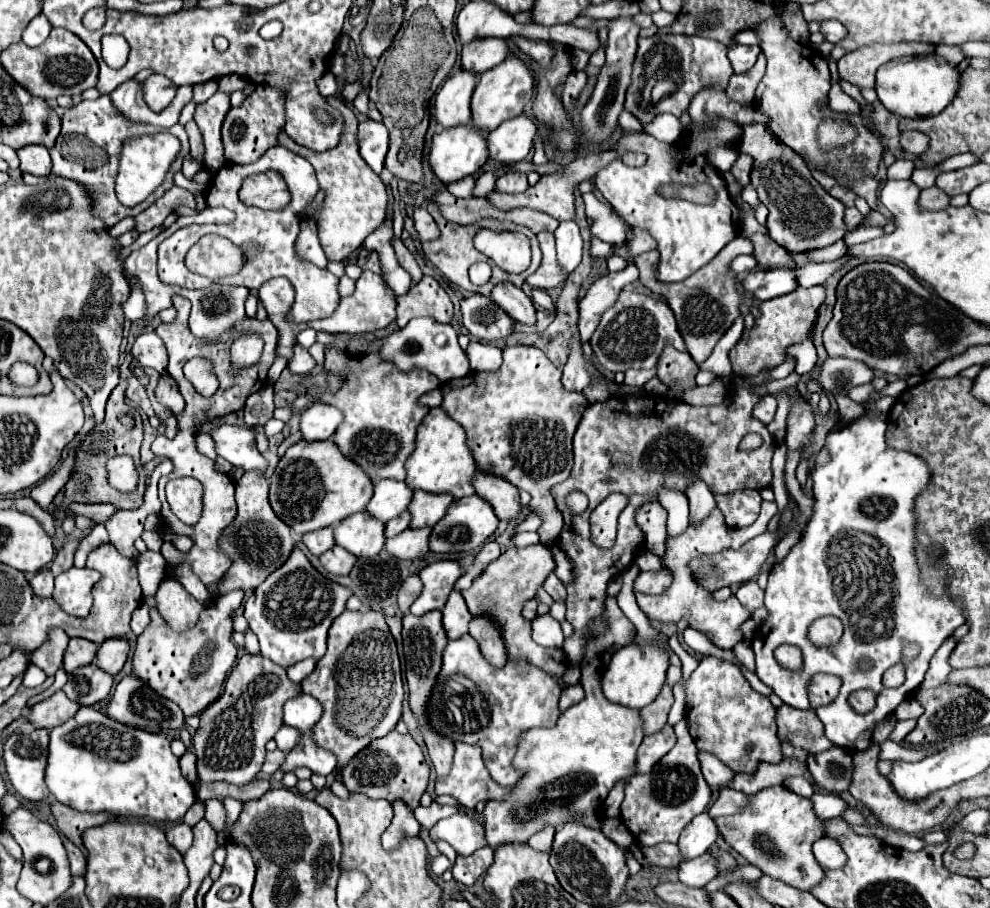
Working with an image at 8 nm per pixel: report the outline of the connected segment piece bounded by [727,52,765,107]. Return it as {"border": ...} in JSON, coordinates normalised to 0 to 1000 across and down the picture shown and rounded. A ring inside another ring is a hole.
{"border":[[[769,57],[759,78],[755,78],[753,83],[740,83],[738,85],[736,96],[734,96],[734,105],[738,105],[738,109],[746,116],[753,116],[753,118],[761,116],[763,98],[771,85],[771,80],[773,80],[773,62]]]}

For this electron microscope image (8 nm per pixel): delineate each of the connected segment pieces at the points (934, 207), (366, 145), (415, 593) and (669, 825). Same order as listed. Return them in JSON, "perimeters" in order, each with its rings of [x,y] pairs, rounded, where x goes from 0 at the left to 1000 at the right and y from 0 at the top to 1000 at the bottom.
{"perimeters":[[[[938,206],[930,210],[927,225],[936,232],[951,232],[959,226],[959,217],[955,217],[946,206]]],[[[375,131],[365,133],[363,135],[363,166],[365,166],[365,173],[371,177],[371,182],[379,191],[387,188],[391,164],[393,164],[391,140]]],[[[413,633],[413,635],[407,640],[407,644],[405,644],[405,649],[403,649],[403,671],[405,671],[407,675],[411,675],[413,669],[415,669],[415,664],[423,657],[425,644],[427,644],[427,642],[425,642],[423,633]]],[[[694,794],[682,798],[684,820],[660,845],[658,851],[639,854],[631,862],[627,902],[649,933],[664,928],[684,928],[688,913],[718,887],[718,869],[708,854],[704,823],[696,809]]]]}

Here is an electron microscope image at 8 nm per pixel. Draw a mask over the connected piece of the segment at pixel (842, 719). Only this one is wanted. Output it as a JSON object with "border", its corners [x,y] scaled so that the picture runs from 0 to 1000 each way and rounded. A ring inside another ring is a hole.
{"border":[[[870,459],[862,464],[858,470],[839,475],[833,483],[833,492],[839,497],[841,506],[833,514],[821,514],[821,547],[823,561],[821,569],[815,576],[815,587],[811,594],[797,607],[797,611],[787,620],[781,622],[777,631],[777,642],[773,649],[773,669],[777,671],[777,682],[761,702],[761,717],[765,726],[765,746],[781,759],[795,776],[803,781],[819,781],[817,772],[817,750],[825,741],[837,741],[849,746],[852,754],[843,770],[843,776],[829,776],[823,781],[827,792],[833,798],[835,814],[845,823],[856,823],[864,827],[874,827],[880,820],[882,803],[888,794],[900,787],[906,776],[920,765],[922,759],[928,757],[932,750],[938,728],[951,708],[963,699],[963,695],[975,686],[975,669],[971,657],[963,657],[961,653],[944,655],[930,638],[930,627],[924,613],[924,547],[932,543],[940,530],[940,517],[932,508],[932,503],[918,499],[918,497],[904,497],[898,494],[894,488],[894,472],[896,461],[886,459]],[[829,677],[843,677],[852,684],[854,697],[849,706],[839,715],[829,715],[817,708],[815,691]],[[926,708],[928,721],[918,730],[912,728],[912,710]],[[787,710],[803,710],[811,717],[813,735],[809,741],[799,741],[787,735],[781,724],[781,717]],[[906,732],[914,732],[914,752],[908,759],[894,759],[890,752],[892,741]],[[868,759],[878,759],[886,765],[884,781],[878,785],[866,785],[858,776],[858,765]]]}

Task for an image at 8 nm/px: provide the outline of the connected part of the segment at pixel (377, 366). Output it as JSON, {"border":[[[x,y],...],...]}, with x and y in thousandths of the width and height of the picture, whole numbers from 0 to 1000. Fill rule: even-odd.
{"border":[[[328,384],[328,406],[332,409],[355,409],[351,424],[340,435],[330,435],[326,444],[334,444],[348,455],[336,486],[342,490],[344,499],[363,510],[377,530],[383,528],[409,528],[409,508],[419,494],[421,470],[433,455],[429,446],[423,446],[423,437],[429,431],[441,428],[445,422],[441,415],[429,409],[405,411],[397,400],[385,398],[381,389],[367,393],[363,398],[355,395],[342,384]]]}

